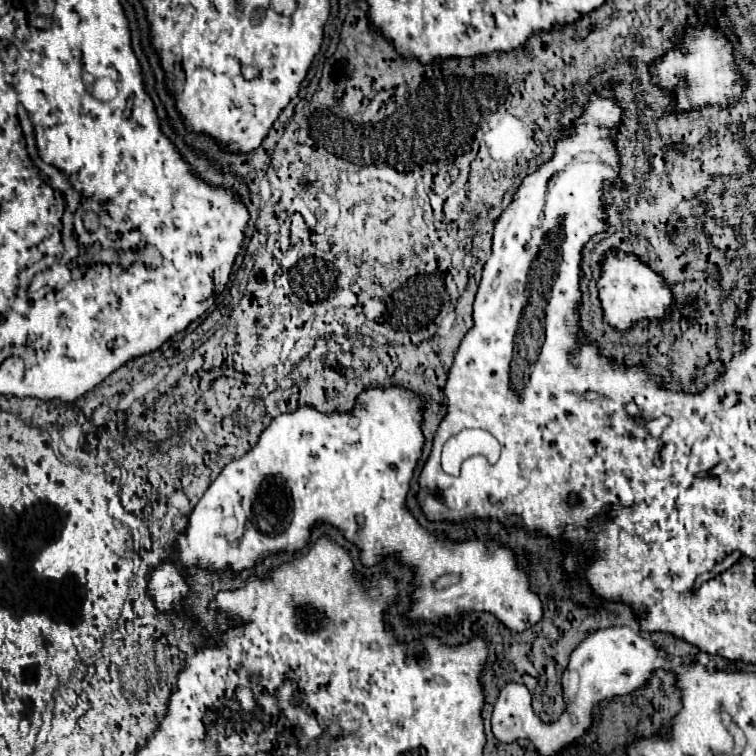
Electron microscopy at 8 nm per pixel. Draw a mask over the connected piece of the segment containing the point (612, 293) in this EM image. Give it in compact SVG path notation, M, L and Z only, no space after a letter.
M614 251L606 253L606 259L602 263L602 277L598 281L598 291L604 309L604 321L618 327L620 331L626 331L628 327L632 327L636 321L644 317L648 319L664 317L674 303L670 287L660 275L654 273L654 269L644 265L634 255L614 253Z

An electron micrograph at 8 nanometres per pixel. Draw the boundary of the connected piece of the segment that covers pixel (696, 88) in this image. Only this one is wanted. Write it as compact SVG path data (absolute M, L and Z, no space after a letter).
M702 23L700 29L688 27L688 35L680 39L676 49L652 67L652 75L660 87L676 89L680 109L692 109L708 103L730 105L740 97L744 85L738 79L738 71L732 57L736 35L720 35L720 29L722 25L710 27L706 23Z

